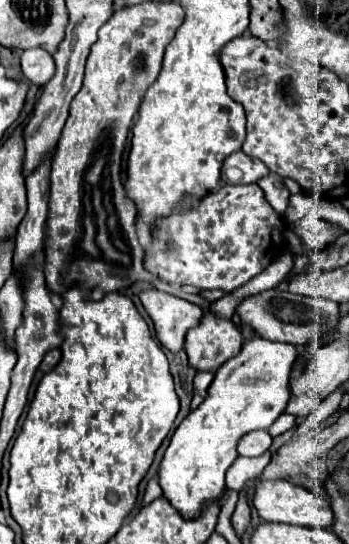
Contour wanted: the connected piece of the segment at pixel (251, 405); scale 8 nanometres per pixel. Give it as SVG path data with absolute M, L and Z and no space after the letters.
M251 338L249 342L243 344L241 352L227 360L217 372L215 378L209 386L209 394L203 400L203 404L193 410L175 430L175 434L171 436L171 442L165 450L163 462L159 466L159 486L163 490L163 496L171 502L171 506L183 516L183 518L191 518L195 520L209 502L217 500L223 490L225 490L225 472L229 470L229 466L235 462L237 454L237 442L241 440L241 436L245 436L247 432L253 430L267 430L277 416L283 414L283 408L287 406L287 400L291 396L289 392L289 376L291 376L291 366L297 358L297 348L291 344L283 344L283 342L271 342L265 338Z

